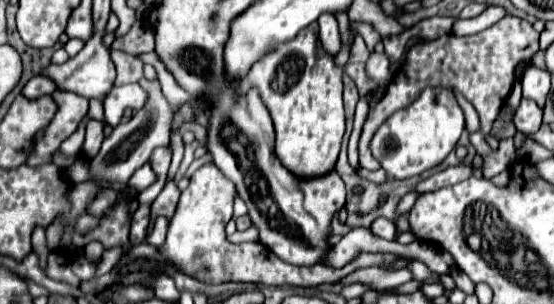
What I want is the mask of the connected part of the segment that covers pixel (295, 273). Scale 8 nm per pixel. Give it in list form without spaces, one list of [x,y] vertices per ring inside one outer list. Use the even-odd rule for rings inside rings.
[[[212,162],[204,164],[192,178],[188,188],[180,194],[180,202],[176,208],[176,214],[168,226],[168,236],[160,252],[168,262],[176,264],[186,274],[192,274],[196,280],[206,284],[222,284],[222,282],[254,282],[254,284],[266,284],[266,286],[320,286],[326,282],[336,282],[348,274],[352,274],[358,268],[366,266],[388,266],[398,256],[384,252],[384,254],[360,254],[352,262],[348,262],[344,268],[334,270],[322,264],[316,266],[292,266],[288,262],[282,262],[276,254],[270,254],[262,242],[244,242],[244,244],[230,244],[226,240],[224,226],[232,216],[232,204],[234,204],[236,188],[234,182],[230,182]]]

